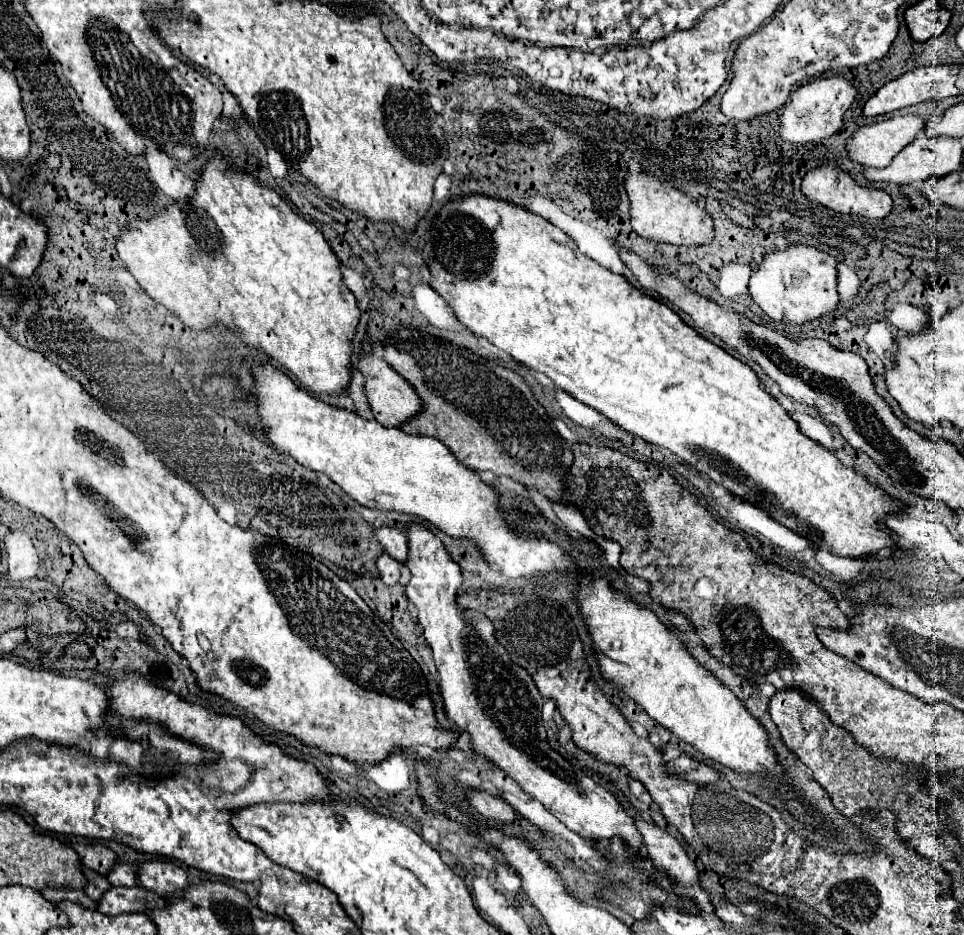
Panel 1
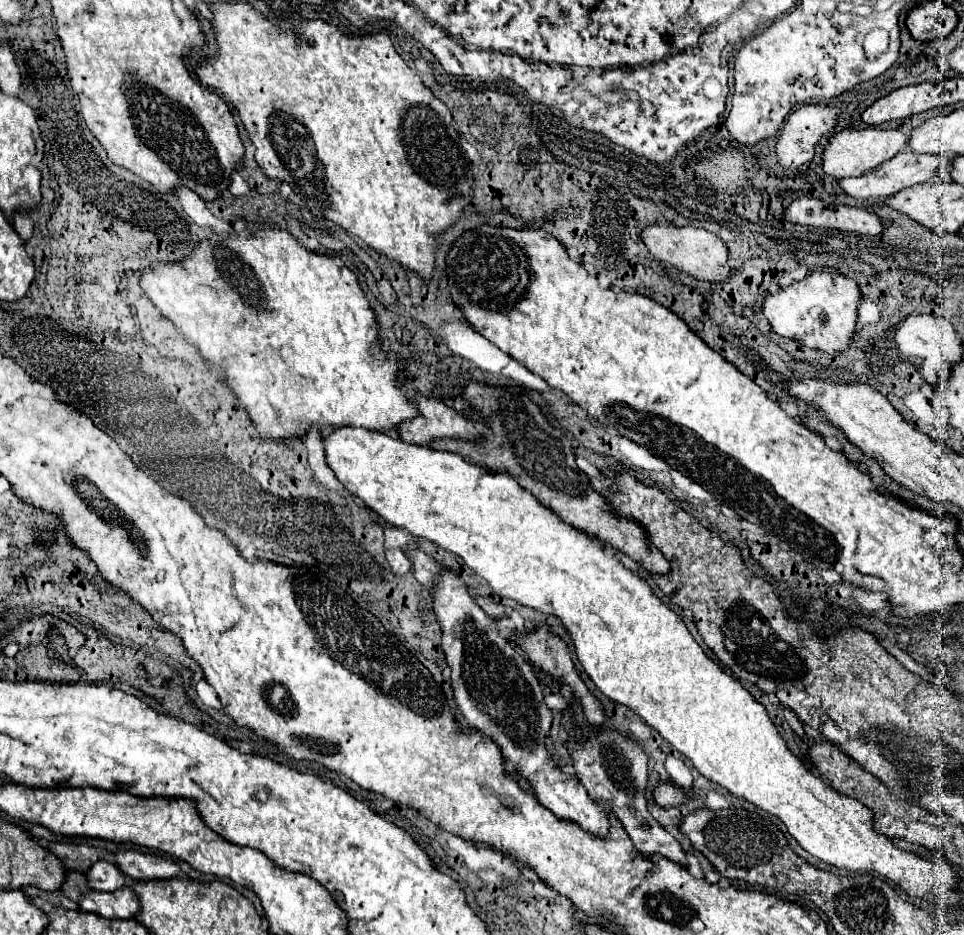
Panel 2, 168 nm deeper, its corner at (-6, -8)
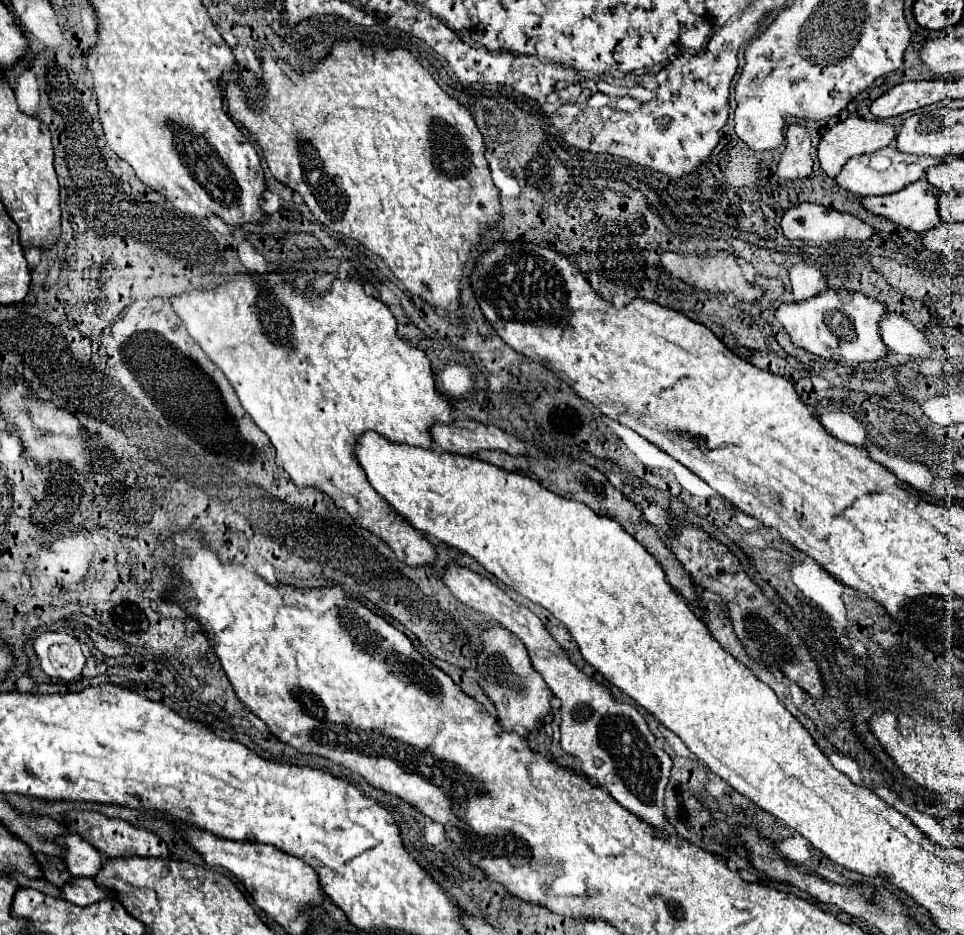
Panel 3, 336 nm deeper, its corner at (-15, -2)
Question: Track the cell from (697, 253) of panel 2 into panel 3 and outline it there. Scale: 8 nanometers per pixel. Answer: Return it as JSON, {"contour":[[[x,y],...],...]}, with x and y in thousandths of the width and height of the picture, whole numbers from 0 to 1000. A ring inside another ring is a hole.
{"contour":[[[740,267],[733,272],[702,272],[702,270],[688,270],[686,272],[686,282],[700,295],[706,297],[709,302],[727,308],[727,310],[738,310],[738,312],[760,312],[767,321],[787,321],[791,310],[787,306],[781,306],[779,302],[773,299],[771,289],[767,284],[767,276],[754,267]]]}

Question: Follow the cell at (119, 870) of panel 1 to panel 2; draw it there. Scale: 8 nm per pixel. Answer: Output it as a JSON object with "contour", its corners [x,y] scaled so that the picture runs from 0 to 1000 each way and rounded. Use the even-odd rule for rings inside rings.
{"contour":[[[110,920],[98,922],[87,933],[87,937],[89,937],[89,943],[93,945],[93,950],[106,952],[106,954],[118,954],[131,945],[131,937],[116,922],[110,922]]]}

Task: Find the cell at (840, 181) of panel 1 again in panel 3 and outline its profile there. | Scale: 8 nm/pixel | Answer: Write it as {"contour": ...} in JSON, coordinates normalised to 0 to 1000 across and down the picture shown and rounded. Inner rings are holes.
{"contour":[[[841,216],[818,222],[812,229],[810,246],[816,255],[833,255],[848,261],[872,255],[899,257],[906,250],[906,242],[897,240],[889,231],[872,229]]]}

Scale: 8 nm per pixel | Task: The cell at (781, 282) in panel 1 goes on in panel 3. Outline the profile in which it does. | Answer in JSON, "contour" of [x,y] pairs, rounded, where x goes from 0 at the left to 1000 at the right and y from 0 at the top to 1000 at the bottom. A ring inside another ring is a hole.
{"contour":[[[858,308],[833,323],[814,323],[806,329],[804,340],[821,359],[825,370],[831,370],[856,385],[868,385],[879,389],[893,389],[912,385],[918,381],[918,370],[910,355],[912,340],[918,336],[918,325],[910,323],[895,312],[864,310]]]}

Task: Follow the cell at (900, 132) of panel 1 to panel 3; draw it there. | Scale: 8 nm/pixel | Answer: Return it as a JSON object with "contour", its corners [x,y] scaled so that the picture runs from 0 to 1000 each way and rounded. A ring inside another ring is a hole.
{"contour":[[[883,122],[877,130],[868,130],[866,135],[862,135],[852,152],[850,152],[850,158],[848,158],[848,169],[852,173],[852,180],[858,188],[866,190],[874,178],[879,175],[881,169],[885,167],[893,167],[893,165],[901,165],[901,163],[908,163],[908,160],[914,160],[914,158],[920,158],[924,154],[928,154],[930,150],[930,139],[924,135],[924,133],[918,133],[918,130],[901,130],[901,128],[895,128],[893,124],[889,122]]]}

